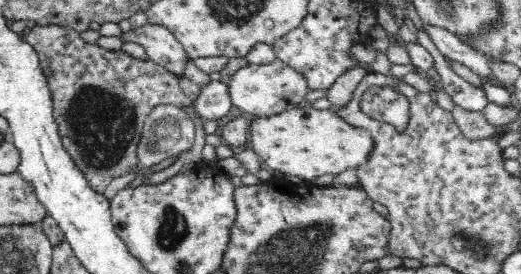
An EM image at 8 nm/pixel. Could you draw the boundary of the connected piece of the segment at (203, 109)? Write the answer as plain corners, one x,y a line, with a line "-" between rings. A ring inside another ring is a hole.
212,82
209,86
201,88
201,94
192,104
203,120
221,119
231,112
232,102
229,95
229,84

